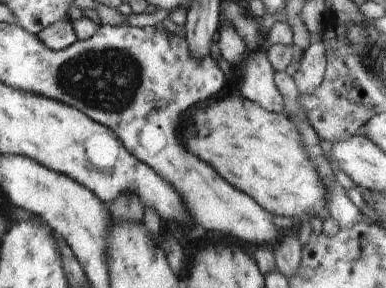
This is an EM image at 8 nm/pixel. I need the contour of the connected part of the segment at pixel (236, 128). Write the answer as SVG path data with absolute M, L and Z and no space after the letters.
M222 95L218 102L213 104L207 104L207 106L199 107L195 114L191 116L192 125L187 125L184 128L183 136L185 138L185 147L189 149L191 154L194 154L197 158L200 158L203 162L206 162L211 168L215 166L217 173L221 174L223 178L237 190L247 193L263 210L266 210L269 214L281 216L287 216L295 221L299 221L310 217L314 213L314 206L316 202L322 200L326 204L326 187L322 184L322 180L319 178L318 172L315 172L314 165L308 158L308 154L302 145L302 138L299 134L298 128L285 116L283 113L274 113L273 111L266 111L261 108L255 101L250 101L245 97Z

